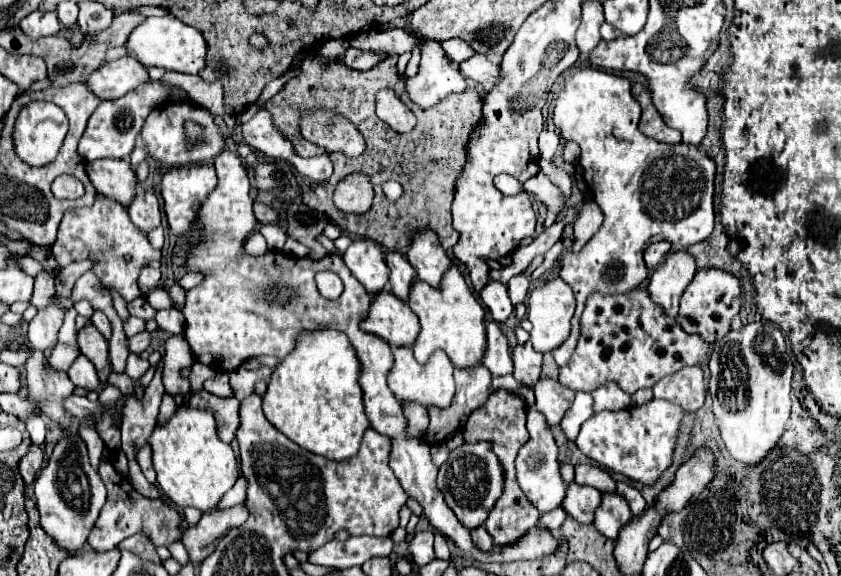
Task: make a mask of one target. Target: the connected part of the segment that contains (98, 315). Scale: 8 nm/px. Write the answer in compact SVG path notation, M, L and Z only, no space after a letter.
M95 311L93 317L91 317L91 321L99 327L99 331L101 331L107 339L111 339L111 325L109 325L109 319L107 319L101 311Z

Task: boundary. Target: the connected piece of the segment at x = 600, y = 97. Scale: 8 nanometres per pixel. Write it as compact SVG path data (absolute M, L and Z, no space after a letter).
M577 71L563 91L559 93L553 109L553 123L559 129L561 137L567 141L575 141L581 147L579 165L583 167L583 177L587 181L587 187L593 195L593 201L603 211L603 223L599 231L587 241L587 245L579 251L567 251L561 259L561 279L571 285L575 291L575 315L571 319L571 333L567 341L553 349L553 359L559 367L563 367L569 361L569 355L573 355L573 347L577 345L579 335L579 319L581 311L585 307L585 299L589 297L589 291L601 291L603 295L611 293L625 293L633 287L639 287L647 279L647 267L643 263L643 251L649 243L667 239L673 245L689 247L693 243L705 241L713 231L713 183L715 183L715 161L701 153L699 147L687 145L687 143L661 143L655 141L639 131L638 124L641 117L641 107L633 95L631 95L631 83L623 77L605 73L605 71Z

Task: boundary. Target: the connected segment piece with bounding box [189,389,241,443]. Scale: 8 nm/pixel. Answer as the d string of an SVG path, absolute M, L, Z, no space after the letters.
M201 389L197 393L201 393L203 397L193 399L193 403L189 399L189 405L197 407L197 409L211 411L217 419L217 431L219 431L221 441L231 443L235 439L235 431L241 423L239 421L239 399L235 399L235 397L217 397L217 395L211 395L205 389Z

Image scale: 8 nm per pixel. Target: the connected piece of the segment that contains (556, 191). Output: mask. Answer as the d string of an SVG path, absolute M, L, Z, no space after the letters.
M543 173L529 179L525 183L525 191L531 193L535 199L539 199L547 207L547 211L561 211L565 205L565 197L561 189L555 183L551 183L549 177Z

